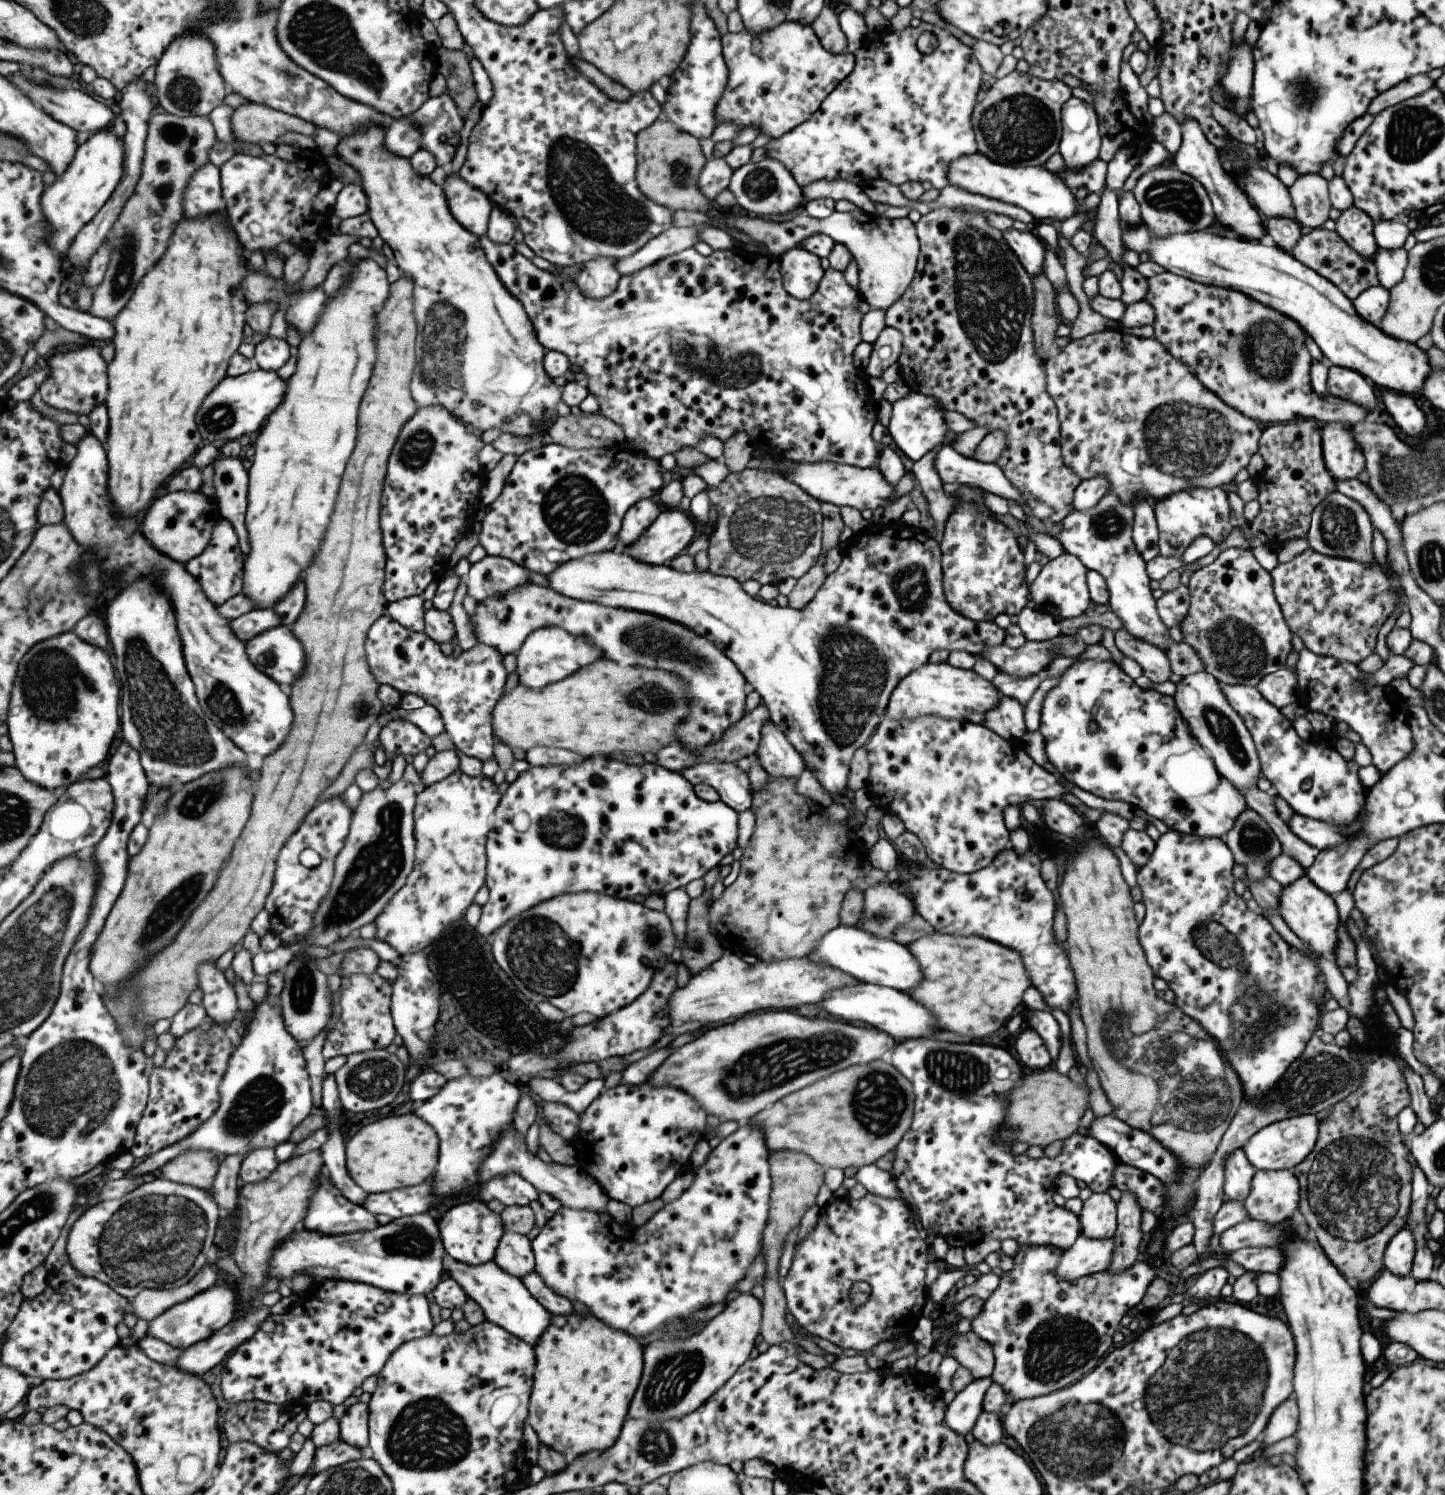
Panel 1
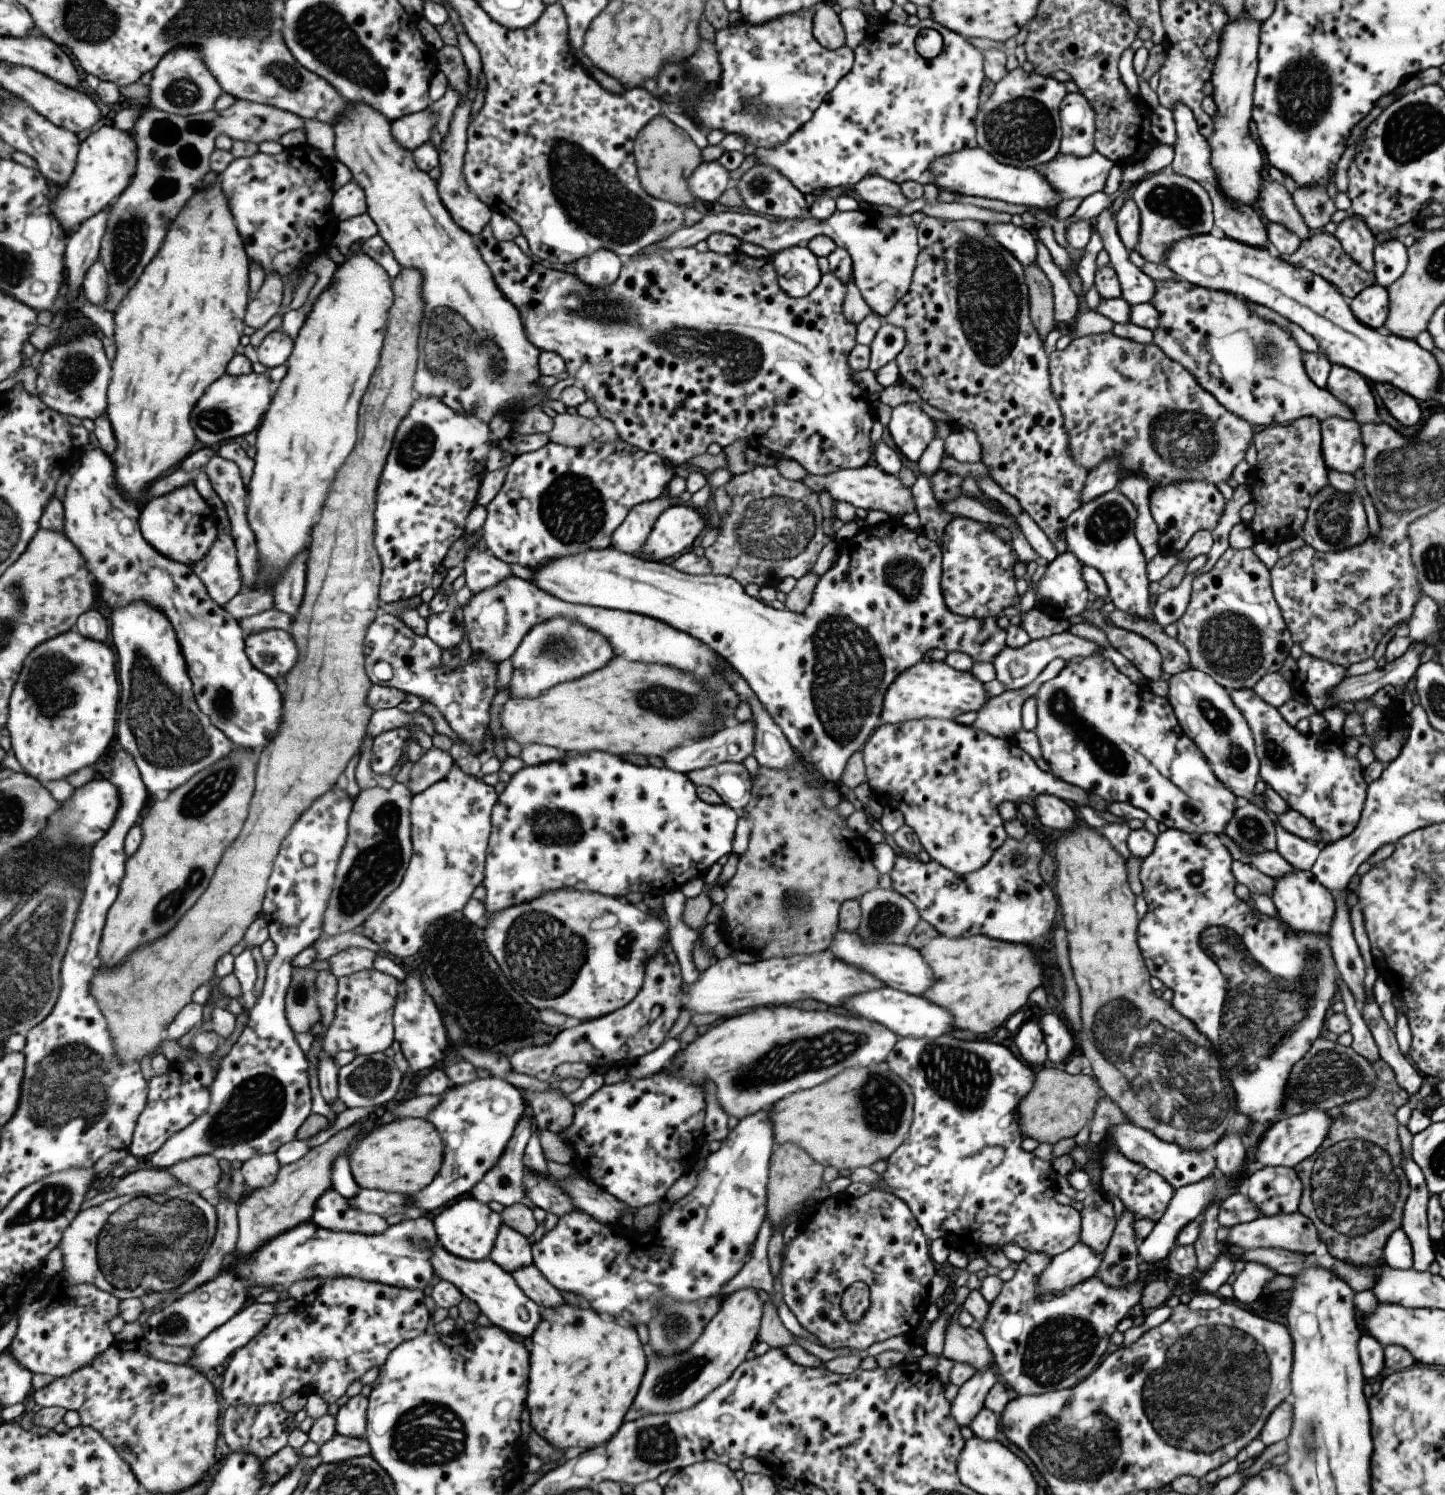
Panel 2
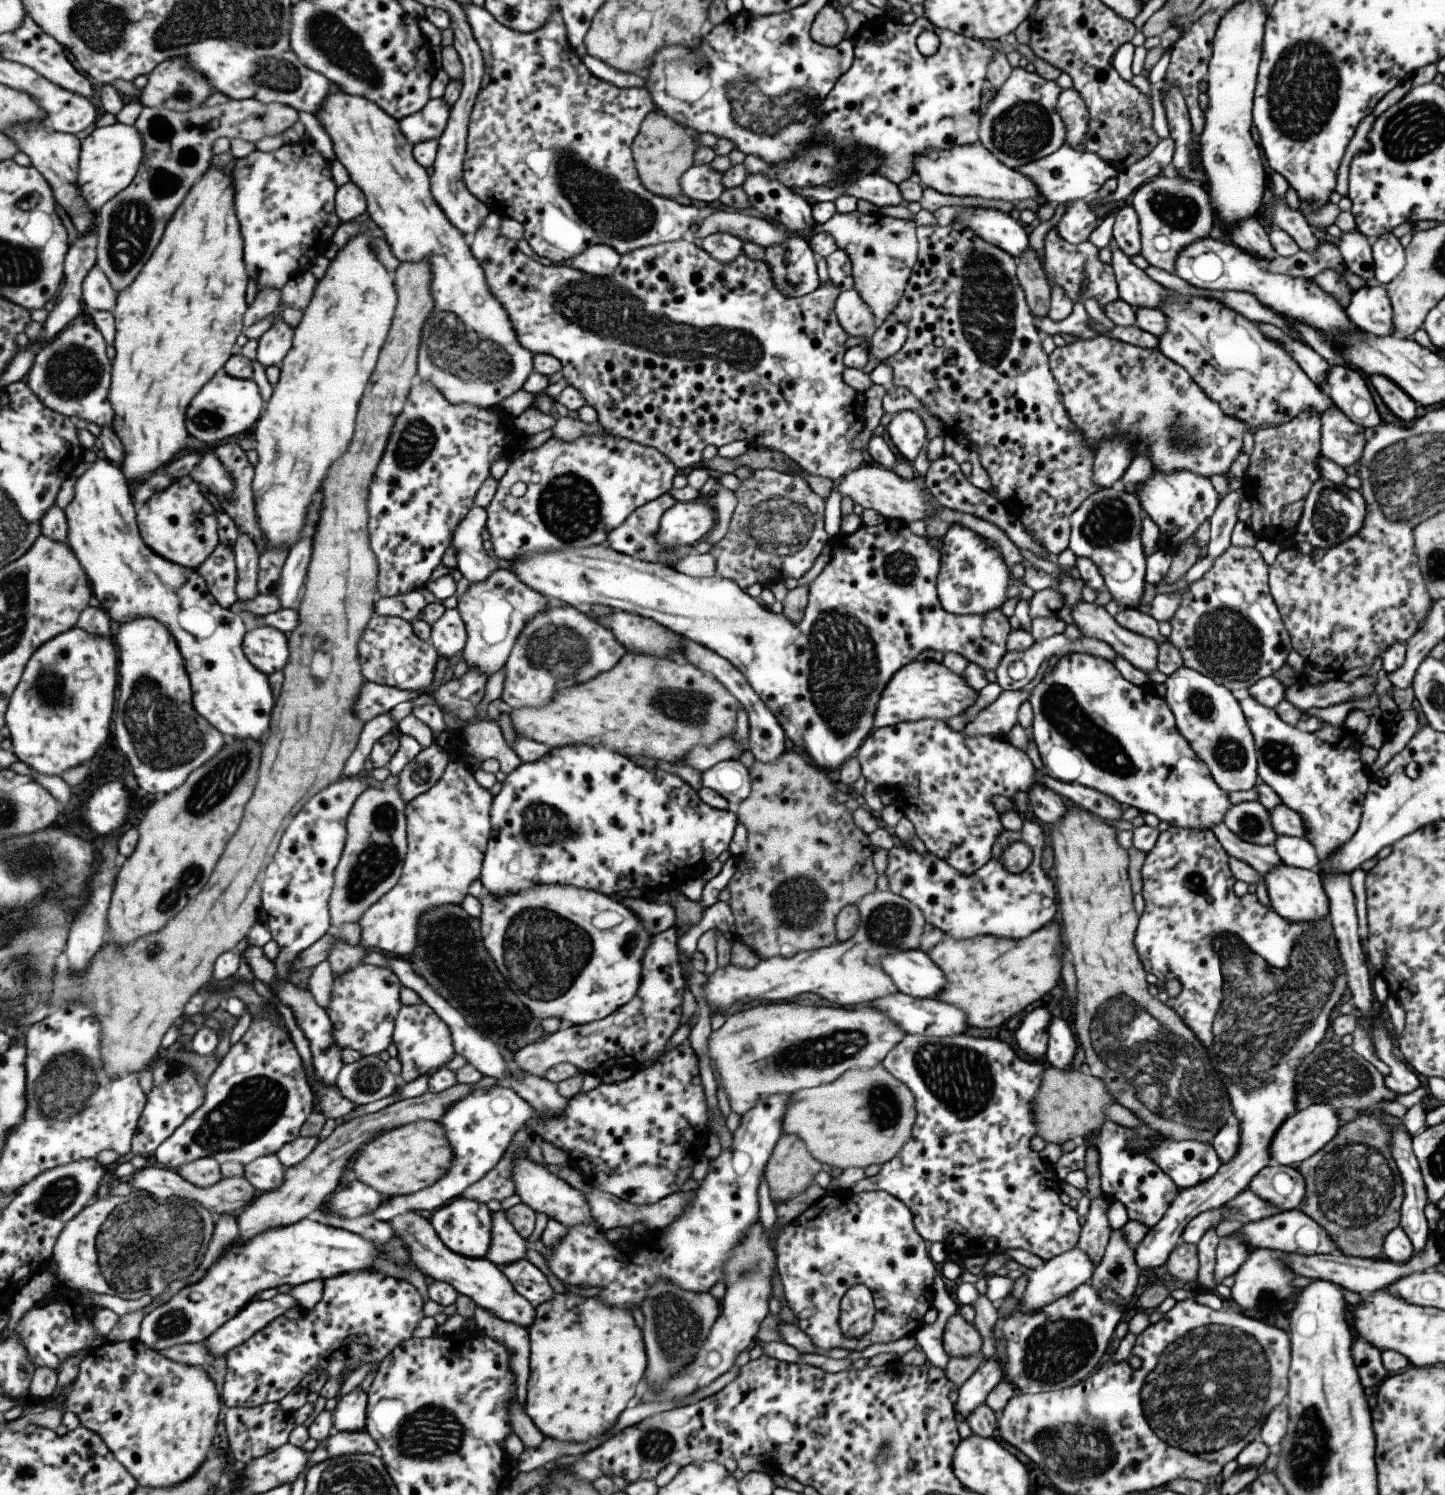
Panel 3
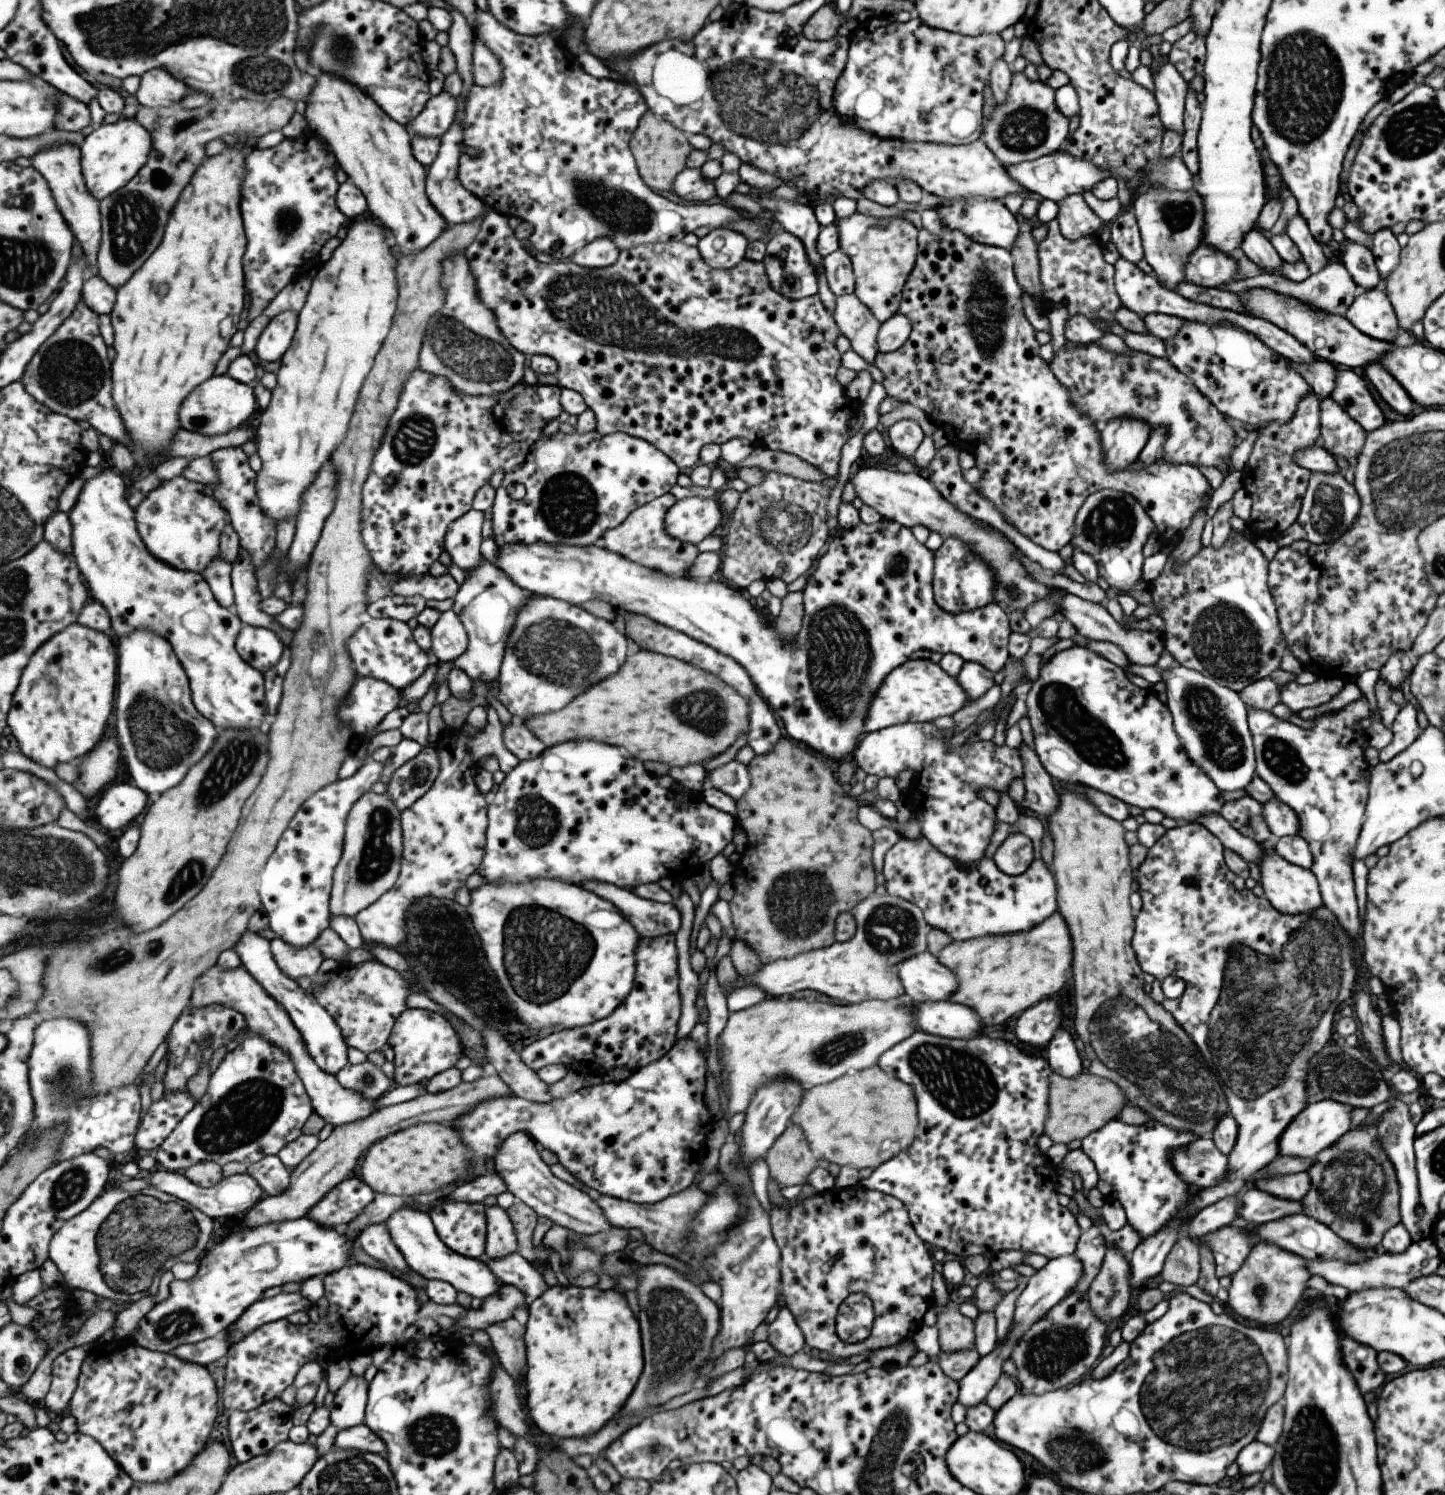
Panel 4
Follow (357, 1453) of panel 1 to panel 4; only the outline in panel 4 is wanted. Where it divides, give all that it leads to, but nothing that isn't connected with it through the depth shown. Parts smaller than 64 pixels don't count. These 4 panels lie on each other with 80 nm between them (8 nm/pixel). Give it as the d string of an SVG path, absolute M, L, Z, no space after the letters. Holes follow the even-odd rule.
M367 1424L351 1429L344 1429L335 1438L337 1450L366 1451L367 1453L377 1453L387 1455L387 1446L381 1438Z

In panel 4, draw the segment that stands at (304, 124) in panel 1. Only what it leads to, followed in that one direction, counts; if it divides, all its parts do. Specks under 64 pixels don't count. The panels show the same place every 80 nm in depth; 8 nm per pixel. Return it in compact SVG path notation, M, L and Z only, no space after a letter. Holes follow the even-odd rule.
M279 98L271 102L244 99L229 103L211 102L197 109L143 107L137 120L151 132L154 150L151 150L147 165L130 185L100 202L103 243L98 257L99 275L118 290L131 281L147 258L161 246L173 206L193 174L207 160L207 146L211 142L227 135L261 139L273 131L282 131L297 114L295 103Z

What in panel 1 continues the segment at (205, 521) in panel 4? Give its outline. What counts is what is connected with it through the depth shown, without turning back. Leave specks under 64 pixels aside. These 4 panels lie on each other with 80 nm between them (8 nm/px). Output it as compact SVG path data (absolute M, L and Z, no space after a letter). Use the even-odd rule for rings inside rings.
M176 491L163 494L151 504L143 522L143 534L147 534L146 538L153 542L162 554L169 555L171 559L185 565L206 552L215 526L222 519L222 511L214 498L203 495L201 491Z

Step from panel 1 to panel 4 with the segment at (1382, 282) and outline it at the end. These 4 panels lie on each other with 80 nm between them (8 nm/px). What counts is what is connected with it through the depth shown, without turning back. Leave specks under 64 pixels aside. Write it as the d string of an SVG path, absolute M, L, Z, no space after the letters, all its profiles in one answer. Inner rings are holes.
M1387 228L1377 230L1373 234L1371 244L1370 252L1377 274L1381 280L1385 280L1399 264L1399 256L1401 256L1399 244L1396 237Z

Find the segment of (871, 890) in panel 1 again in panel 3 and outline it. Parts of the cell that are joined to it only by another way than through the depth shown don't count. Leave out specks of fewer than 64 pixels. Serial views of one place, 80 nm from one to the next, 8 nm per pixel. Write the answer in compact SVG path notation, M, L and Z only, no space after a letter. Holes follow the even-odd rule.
M880 890L865 894L856 905L859 912L859 927L855 935L849 940L838 943L834 942L829 947L823 947L811 951L801 951L790 958L770 957L766 960L760 960L753 968L739 968L735 964L727 964L725 967L718 967L705 975L705 986L703 986L703 994L705 994L705 1002L710 1010L727 1010L729 1006L737 1004L746 1008L756 1003L777 1003L788 1002L793 1000L795 996L810 992L816 994L822 1003L833 1006L858 1007L861 1004L867 1004L875 998L883 998L887 994L898 992L893 986L893 982L887 978L887 974L883 970L879 970L879 958L885 954L897 954L899 950L916 950L919 947L919 936L923 932L924 922L921 912L905 898Z

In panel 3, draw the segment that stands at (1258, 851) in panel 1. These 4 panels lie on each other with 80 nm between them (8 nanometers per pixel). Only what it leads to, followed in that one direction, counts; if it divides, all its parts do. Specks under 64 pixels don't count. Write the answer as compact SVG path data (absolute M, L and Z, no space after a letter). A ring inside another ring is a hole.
M1241 802L1227 808L1222 820L1237 838L1255 846L1273 846L1276 840L1268 811L1258 802Z

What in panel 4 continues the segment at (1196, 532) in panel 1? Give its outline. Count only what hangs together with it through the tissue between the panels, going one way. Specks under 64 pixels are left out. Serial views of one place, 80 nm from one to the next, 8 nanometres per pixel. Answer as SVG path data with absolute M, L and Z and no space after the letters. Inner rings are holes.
M948 227L941 228L937 234L931 234L925 228L921 228L918 231L916 242L918 254L914 266L911 268L911 273L902 288L901 301L896 313L907 318L909 324L911 324L911 333L907 341L898 350L889 352L886 355L878 354L874 362L874 366L883 374L882 386L885 388L886 396L891 396L893 400L910 403L912 406L919 408L925 415L931 417L937 426L950 433L951 438L968 439L972 445L971 452L974 455L974 466L977 466L983 472L981 480L972 484L973 490L987 498L987 502L991 502L991 505L1003 514L1007 524L1011 524L1017 532L1025 534L1031 542L1041 546L1044 550L1058 553L1061 547L1066 546L1071 541L1075 512L1079 510L1079 506L1083 505L1083 500L1089 494L1102 489L1117 490L1117 492L1129 494L1143 508L1145 514L1149 516L1149 520L1155 526L1154 530L1162 540L1169 544L1178 542L1183 532L1187 530L1187 526L1191 524L1191 518L1195 516L1195 512L1199 508L1203 508L1205 511L1211 498L1212 490L1198 468L1189 464L1169 464L1169 462L1158 459L1149 468L1147 466L1141 468L1135 461L1125 470L1111 470L1111 472L1105 470L1103 454L1101 454L1101 448L1099 448L1098 426L1094 427L1089 418L1085 418L1083 414L1079 414L1075 410L1075 406L1069 400L1067 390L1057 382L1048 368L1048 363L1039 356L1039 348L1043 338L1034 331L1027 318L1025 318L1025 314L1023 314L1023 302L1021 302L1023 294L1021 294L1021 288L1013 274L1011 254L1003 248L973 242L963 232L951 230Z

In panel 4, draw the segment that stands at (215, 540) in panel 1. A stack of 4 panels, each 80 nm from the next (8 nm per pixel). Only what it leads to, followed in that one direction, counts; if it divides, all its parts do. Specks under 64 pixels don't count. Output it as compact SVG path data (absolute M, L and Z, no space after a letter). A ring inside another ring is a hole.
M219 554L219 557L215 558L209 568L202 573L218 602L230 609L235 604L233 573L234 563L225 560L223 554Z

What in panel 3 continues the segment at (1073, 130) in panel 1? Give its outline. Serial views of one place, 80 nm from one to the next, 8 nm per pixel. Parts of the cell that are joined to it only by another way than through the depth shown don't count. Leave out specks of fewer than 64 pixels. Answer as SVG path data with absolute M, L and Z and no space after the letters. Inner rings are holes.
M1071 87L1059 92L1056 104L1057 114L1065 128L1065 144L1077 152L1083 152L1083 138L1087 130L1087 106L1081 96Z

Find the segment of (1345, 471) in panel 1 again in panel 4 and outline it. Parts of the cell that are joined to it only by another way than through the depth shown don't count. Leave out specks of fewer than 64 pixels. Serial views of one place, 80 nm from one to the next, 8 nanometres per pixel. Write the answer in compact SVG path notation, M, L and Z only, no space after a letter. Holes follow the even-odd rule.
M1331 398L1319 400L1319 431L1323 450L1335 457L1357 458L1361 452L1366 433L1347 416Z

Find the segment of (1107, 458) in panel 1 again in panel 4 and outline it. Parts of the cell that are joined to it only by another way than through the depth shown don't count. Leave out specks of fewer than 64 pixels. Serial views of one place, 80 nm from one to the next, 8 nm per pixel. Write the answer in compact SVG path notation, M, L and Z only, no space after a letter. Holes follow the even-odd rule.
M1091 342L1073 345L1071 350L1061 348L1049 360L1048 368L1067 390L1075 410L1089 418L1098 429L1115 418L1139 418L1149 430L1165 426L1167 438L1161 444L1163 462L1219 470L1229 463L1229 457L1239 442L1225 417L1167 359L1134 352L1127 347L1123 354L1111 352Z

